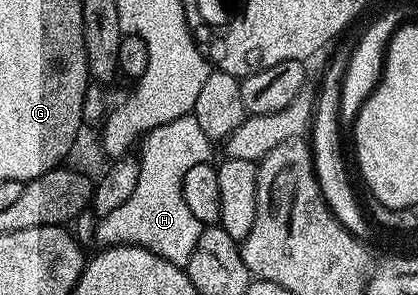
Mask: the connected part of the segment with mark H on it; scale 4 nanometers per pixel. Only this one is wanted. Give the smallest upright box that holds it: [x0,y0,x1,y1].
[97,113,213,268]

